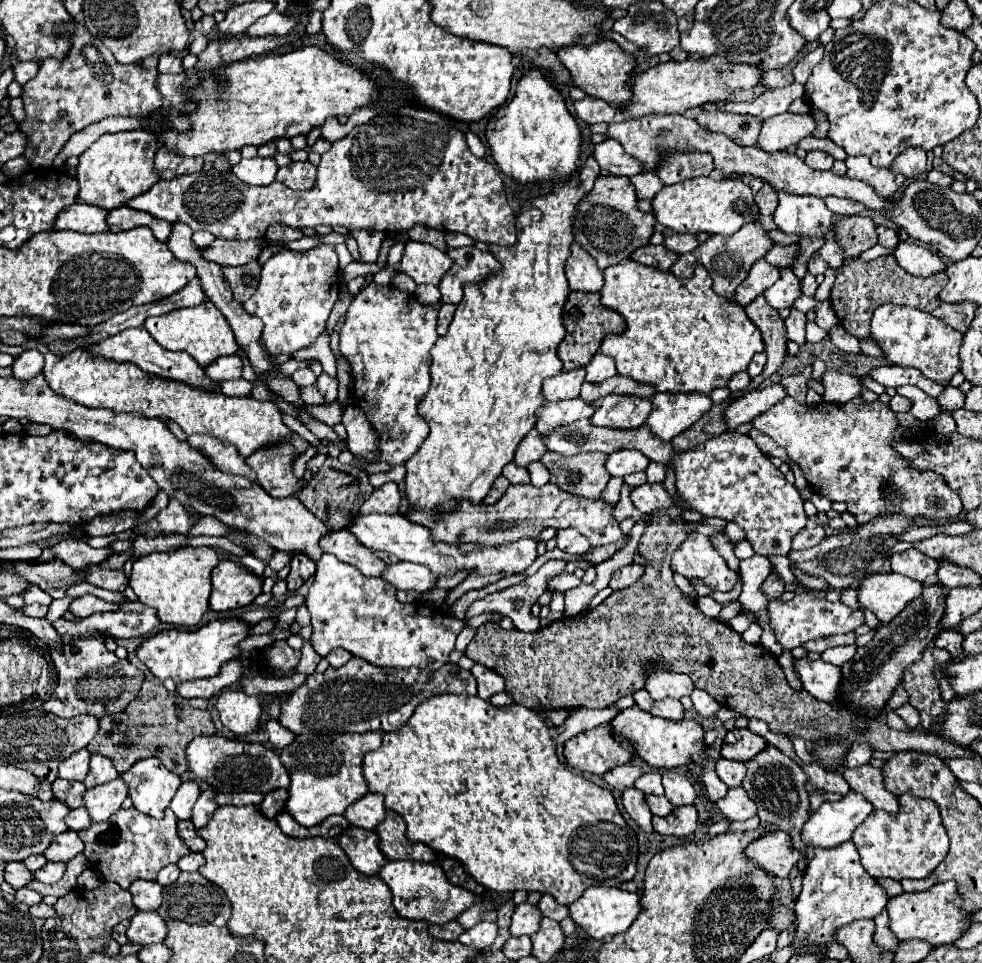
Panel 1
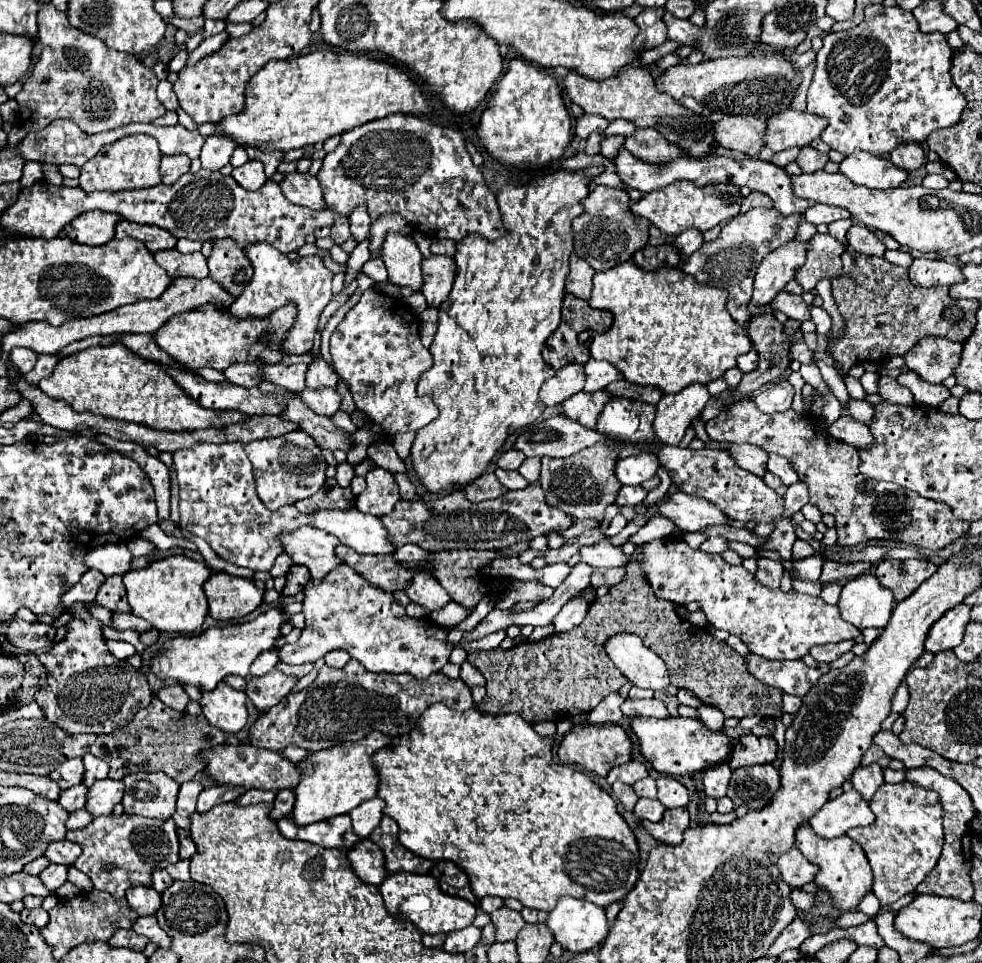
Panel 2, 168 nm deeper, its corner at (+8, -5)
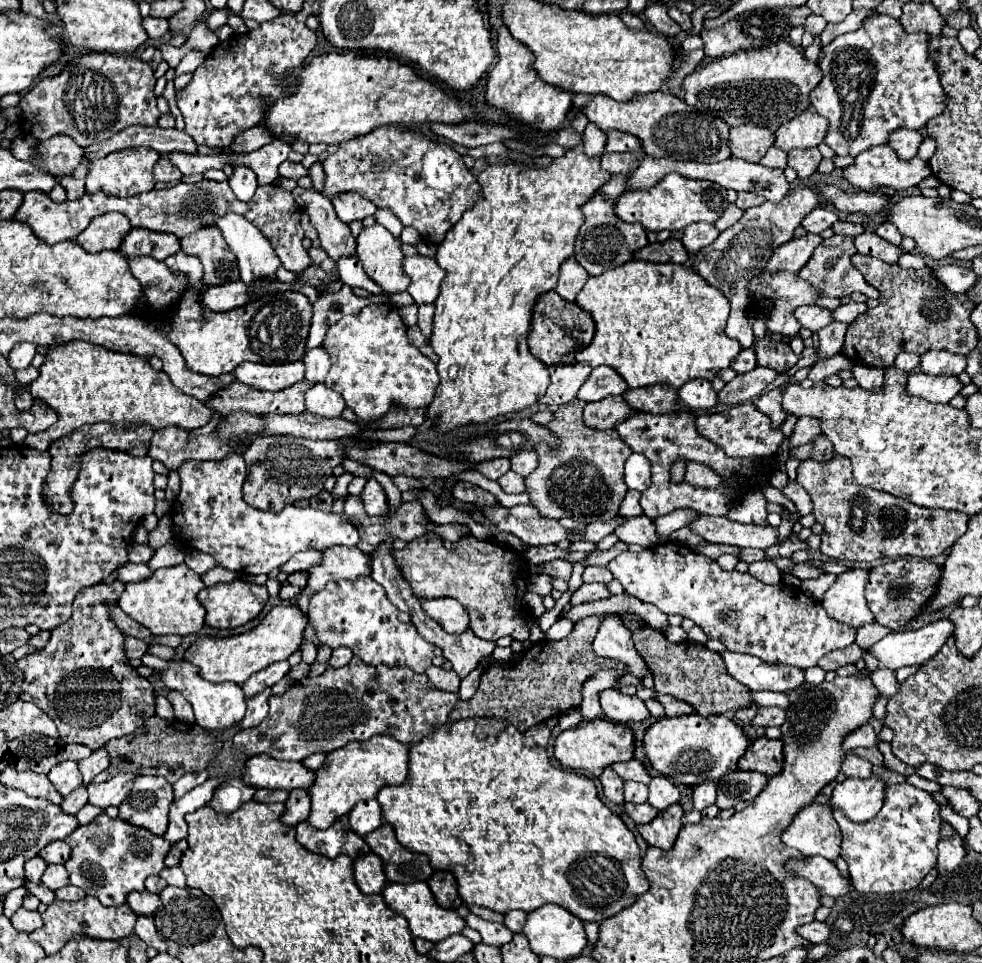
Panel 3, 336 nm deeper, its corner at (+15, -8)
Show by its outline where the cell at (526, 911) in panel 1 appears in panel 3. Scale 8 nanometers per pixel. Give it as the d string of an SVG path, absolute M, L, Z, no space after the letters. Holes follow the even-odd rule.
M468 914L466 918L466 926L474 928L476 932L480 932L482 942L490 944L490 946L504 946L512 940L512 932L508 932L508 928L504 928L502 924L494 924L494 922L486 922L474 914Z

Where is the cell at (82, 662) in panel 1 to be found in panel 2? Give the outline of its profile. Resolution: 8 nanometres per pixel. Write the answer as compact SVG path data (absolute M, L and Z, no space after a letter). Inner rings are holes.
M73 603L71 613L75 619L69 623L65 639L39 655L47 669L47 689L39 691L35 701L45 717L67 733L113 733L127 725L139 707L149 705L153 693L145 675L107 651L101 623L85 609L85 603Z

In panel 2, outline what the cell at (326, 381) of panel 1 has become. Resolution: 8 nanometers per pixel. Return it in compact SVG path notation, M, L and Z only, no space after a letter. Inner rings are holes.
M313 361L307 371L307 387L309 389L325 389L325 387L335 387L337 385L337 375L335 371L323 361Z

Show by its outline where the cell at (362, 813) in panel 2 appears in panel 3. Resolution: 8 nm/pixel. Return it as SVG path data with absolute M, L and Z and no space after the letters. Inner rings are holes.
M376 798L356 804L350 812L350 828L358 836L366 836L382 826L382 808Z

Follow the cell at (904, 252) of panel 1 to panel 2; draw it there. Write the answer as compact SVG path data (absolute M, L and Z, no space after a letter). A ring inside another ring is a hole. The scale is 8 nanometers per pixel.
M913 259L907 267L909 279L917 287L935 287L935 285L953 285L963 281L961 267L941 259Z

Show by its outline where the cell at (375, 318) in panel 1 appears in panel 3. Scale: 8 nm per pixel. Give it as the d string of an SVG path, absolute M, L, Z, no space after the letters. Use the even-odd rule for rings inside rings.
M370 304L358 314L344 316L324 338L324 348L330 354L332 368L326 376L326 386L342 394L348 408L362 420L378 420L392 406L424 408L430 406L438 386L434 362L408 342L408 326L392 304Z

